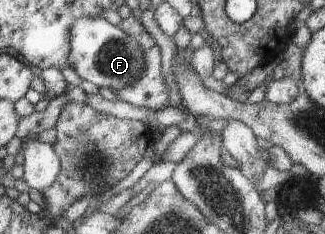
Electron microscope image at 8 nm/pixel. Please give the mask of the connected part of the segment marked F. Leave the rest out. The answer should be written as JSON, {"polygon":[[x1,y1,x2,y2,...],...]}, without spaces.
{"polygon":[[86,17,73,26,70,54,70,66,87,82,100,88,119,91,140,78,146,70,141,46,118,25,113,26,103,17]]}

